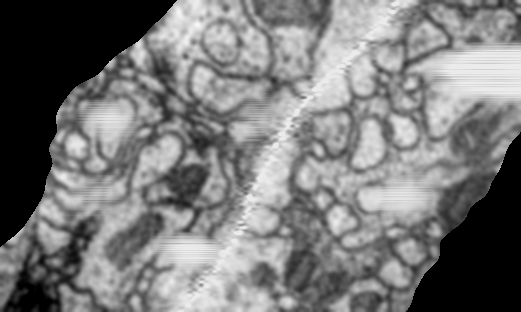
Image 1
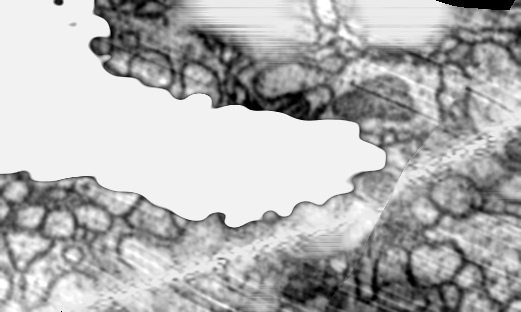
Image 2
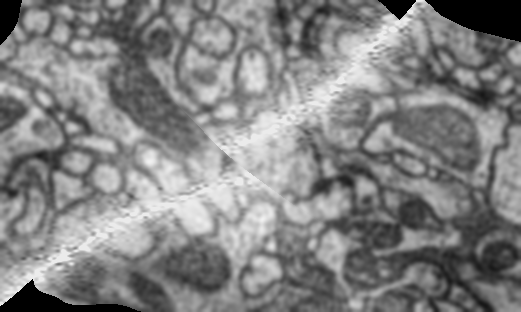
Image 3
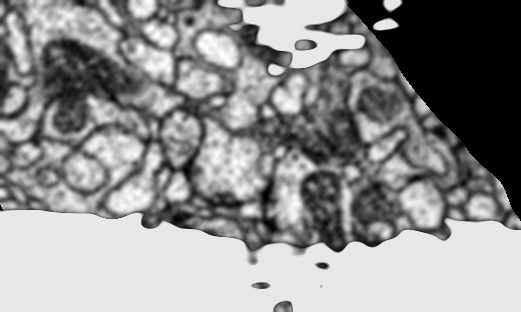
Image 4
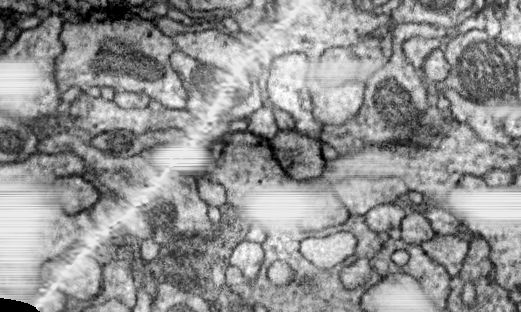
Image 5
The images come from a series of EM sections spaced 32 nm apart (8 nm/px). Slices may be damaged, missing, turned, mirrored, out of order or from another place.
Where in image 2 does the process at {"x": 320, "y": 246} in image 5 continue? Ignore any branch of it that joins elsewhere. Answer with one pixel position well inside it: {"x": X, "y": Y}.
{"x": 146, "y": 259}

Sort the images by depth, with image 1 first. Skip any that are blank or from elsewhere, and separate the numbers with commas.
1, 5, 2, 4, 3

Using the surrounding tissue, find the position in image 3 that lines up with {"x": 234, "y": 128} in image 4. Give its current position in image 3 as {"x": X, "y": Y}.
{"x": 274, "y": 206}

